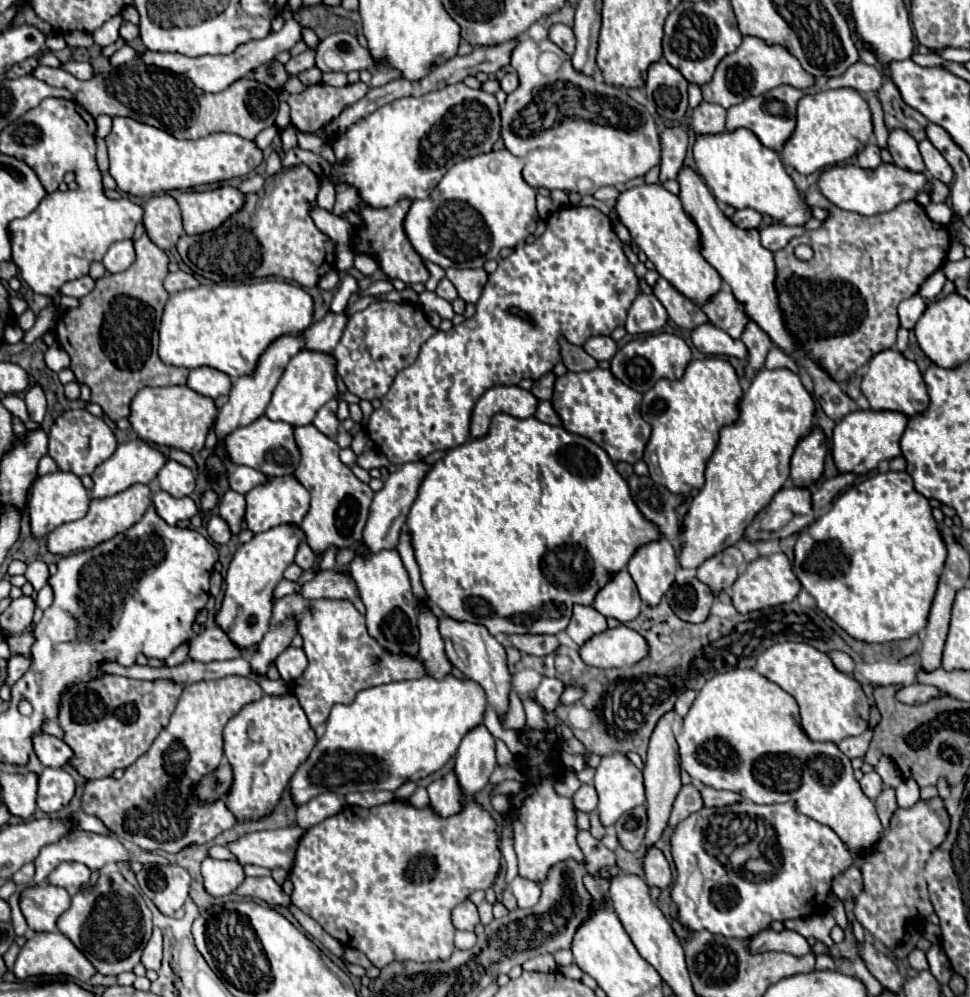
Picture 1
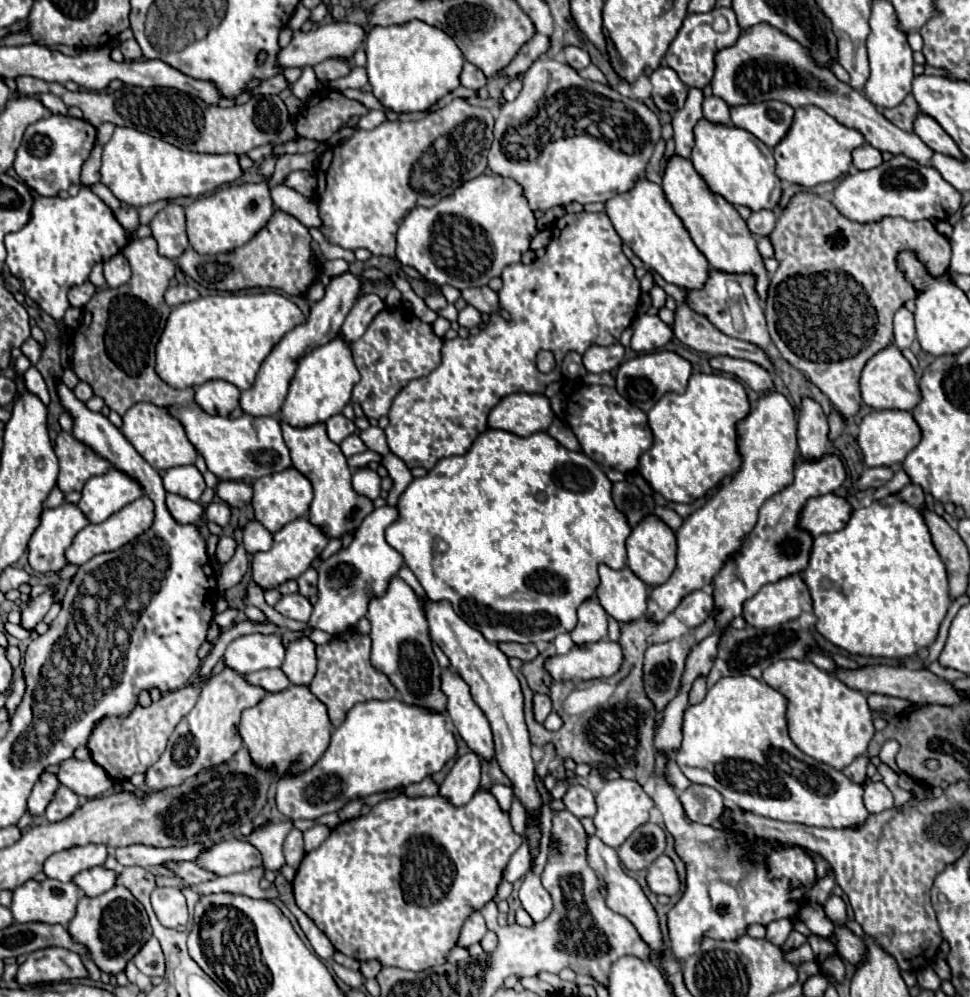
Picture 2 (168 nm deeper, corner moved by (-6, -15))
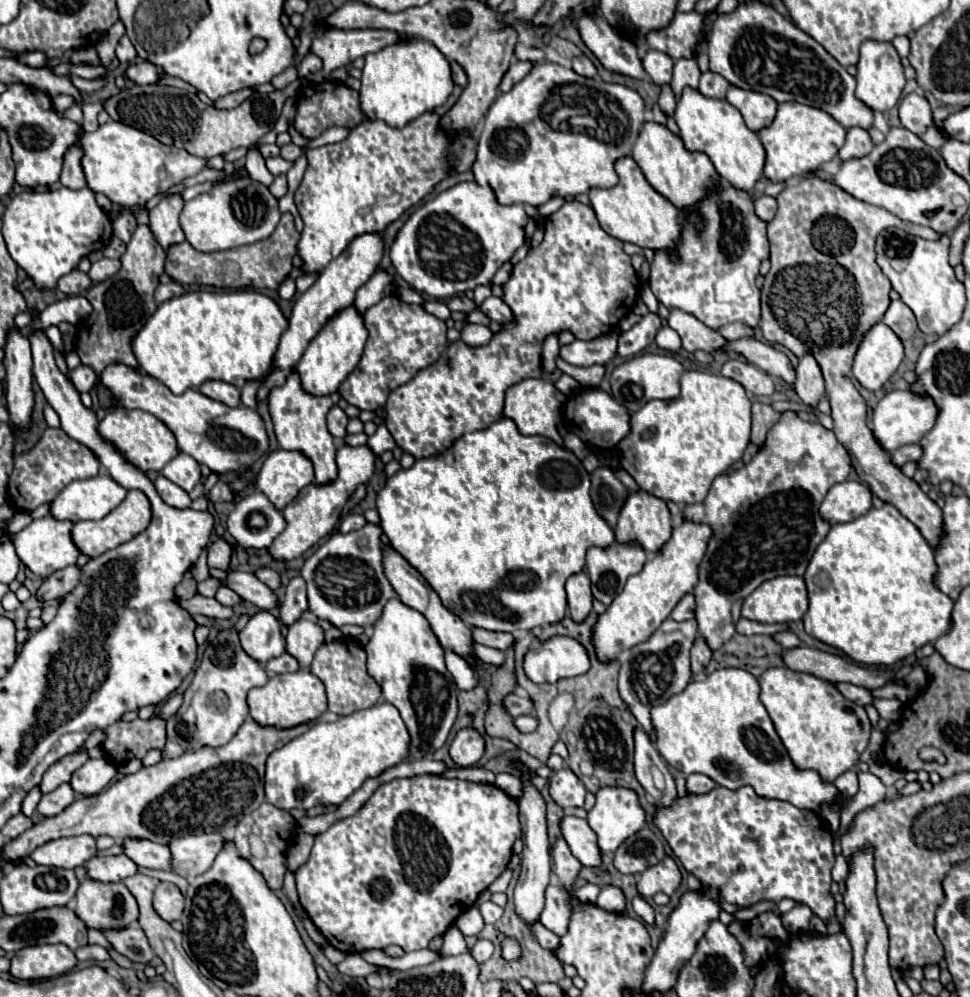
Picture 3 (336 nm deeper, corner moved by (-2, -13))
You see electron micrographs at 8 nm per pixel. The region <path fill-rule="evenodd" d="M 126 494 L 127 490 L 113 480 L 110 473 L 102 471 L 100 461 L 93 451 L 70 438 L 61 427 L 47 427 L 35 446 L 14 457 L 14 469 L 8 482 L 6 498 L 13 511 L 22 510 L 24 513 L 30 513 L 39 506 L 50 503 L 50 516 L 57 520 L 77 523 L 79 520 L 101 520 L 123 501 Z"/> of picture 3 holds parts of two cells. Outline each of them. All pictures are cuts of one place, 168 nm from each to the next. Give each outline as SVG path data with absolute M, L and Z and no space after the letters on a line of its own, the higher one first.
M47 427L35 446L14 457L14 469L7 487L7 504L13 511L30 513L39 506L50 503L70 482L93 478L101 471L98 457L87 446L70 438L61 427Z
M101 471L93 478L74 480L64 486L63 490L51 499L48 514L57 520L67 520L72 523L77 523L79 520L101 520L123 501L126 494L127 490L113 480L110 473Z

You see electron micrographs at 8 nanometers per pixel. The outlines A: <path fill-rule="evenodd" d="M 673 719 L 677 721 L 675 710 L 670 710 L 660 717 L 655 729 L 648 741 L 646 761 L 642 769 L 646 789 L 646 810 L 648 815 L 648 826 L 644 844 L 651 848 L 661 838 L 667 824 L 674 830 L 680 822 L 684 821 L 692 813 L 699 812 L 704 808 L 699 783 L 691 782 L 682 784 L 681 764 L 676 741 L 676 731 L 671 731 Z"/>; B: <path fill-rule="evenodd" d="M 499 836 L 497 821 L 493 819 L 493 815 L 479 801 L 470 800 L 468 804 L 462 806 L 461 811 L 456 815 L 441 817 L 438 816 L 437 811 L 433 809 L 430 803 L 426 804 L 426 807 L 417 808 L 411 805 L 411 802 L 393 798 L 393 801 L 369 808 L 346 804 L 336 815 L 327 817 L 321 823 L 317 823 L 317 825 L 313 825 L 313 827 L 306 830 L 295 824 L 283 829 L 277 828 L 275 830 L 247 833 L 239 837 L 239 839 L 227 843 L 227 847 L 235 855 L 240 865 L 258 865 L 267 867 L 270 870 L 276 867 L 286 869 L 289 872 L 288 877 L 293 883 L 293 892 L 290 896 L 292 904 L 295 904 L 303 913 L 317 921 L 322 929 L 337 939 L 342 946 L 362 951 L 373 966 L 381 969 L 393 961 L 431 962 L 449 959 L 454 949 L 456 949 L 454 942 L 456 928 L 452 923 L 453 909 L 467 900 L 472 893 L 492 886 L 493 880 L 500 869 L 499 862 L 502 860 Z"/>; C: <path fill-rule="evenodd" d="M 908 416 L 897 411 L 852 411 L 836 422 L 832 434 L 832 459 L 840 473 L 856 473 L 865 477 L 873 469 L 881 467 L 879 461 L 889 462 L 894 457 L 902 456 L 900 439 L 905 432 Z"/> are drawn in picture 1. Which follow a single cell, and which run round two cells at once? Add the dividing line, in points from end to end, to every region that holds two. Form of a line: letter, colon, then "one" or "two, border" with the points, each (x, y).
A: two, border (682, 784), (672, 803), (668, 823)
B: two, border (305, 830), (298, 840), (294, 861), (289, 872)
C: one

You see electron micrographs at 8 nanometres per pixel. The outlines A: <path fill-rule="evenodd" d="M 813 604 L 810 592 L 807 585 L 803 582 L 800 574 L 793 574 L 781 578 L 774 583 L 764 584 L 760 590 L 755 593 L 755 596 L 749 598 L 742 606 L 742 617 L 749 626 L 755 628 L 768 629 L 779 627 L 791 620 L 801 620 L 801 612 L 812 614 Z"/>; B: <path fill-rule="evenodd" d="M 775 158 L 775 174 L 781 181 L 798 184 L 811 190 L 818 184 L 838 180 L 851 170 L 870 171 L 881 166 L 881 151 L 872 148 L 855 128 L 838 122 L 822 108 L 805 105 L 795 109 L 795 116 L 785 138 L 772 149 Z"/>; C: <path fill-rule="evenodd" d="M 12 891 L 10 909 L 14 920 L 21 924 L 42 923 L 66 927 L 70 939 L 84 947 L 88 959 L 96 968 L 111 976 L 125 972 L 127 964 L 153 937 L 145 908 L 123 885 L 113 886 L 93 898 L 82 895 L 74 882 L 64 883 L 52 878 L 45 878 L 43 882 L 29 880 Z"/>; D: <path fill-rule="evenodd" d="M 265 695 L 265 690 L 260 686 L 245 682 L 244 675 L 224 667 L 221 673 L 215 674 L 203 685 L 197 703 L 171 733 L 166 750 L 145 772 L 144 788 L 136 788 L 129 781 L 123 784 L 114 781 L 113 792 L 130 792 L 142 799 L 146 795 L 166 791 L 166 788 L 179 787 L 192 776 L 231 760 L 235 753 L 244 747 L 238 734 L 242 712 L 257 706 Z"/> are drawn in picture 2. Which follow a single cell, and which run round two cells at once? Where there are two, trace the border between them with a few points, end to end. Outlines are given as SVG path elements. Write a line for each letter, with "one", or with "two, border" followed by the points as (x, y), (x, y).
A: one
B: two, border (865, 143), (851, 153), (851, 166), (853, 169)
C: two, border (82, 895), (76, 905), (74, 916), (67, 927)
D: one

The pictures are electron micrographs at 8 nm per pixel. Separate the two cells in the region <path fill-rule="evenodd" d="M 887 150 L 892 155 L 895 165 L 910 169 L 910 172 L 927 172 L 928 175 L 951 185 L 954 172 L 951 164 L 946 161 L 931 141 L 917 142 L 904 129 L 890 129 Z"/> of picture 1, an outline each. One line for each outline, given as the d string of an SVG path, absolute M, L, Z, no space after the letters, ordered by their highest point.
M890 129L887 150L895 165L910 169L910 172L926 172L916 139L904 129Z
M927 138L918 142L918 146L927 174L952 186L951 182L954 181L954 172L951 164L946 161L941 152Z

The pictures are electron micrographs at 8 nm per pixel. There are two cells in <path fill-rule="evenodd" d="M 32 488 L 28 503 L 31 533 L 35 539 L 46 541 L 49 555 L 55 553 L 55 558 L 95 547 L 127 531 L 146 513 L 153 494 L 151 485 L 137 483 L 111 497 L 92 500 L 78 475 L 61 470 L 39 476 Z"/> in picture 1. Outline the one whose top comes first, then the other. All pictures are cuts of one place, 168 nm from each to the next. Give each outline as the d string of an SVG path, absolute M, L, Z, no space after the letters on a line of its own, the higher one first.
M57 470L55 473L39 476L32 488L31 499L29 499L28 503L30 529L35 539L40 539L44 542L47 536L57 527L85 517L90 501L92 501L88 490L83 486L78 475L66 471Z
M137 483L131 485L125 491L105 497L104 499L90 501L89 509L85 517L64 523L63 525L54 529L50 535L47 536L46 546L49 555L57 555L55 558L62 556L69 556L84 549L89 549L112 539L115 535L127 531L129 527L135 525L137 521L143 517L148 507L152 504L153 489L151 485Z

